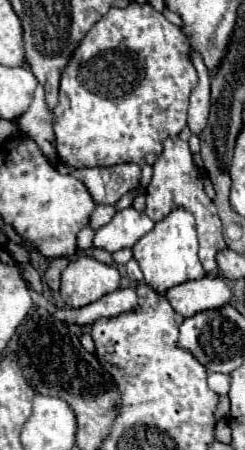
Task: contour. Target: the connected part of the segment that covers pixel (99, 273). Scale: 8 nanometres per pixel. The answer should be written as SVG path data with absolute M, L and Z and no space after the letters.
M79 256L61 274L61 298L67 306L81 308L117 290L119 282L117 268L101 264L91 256Z

